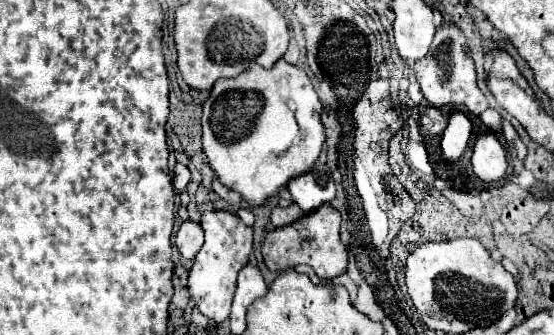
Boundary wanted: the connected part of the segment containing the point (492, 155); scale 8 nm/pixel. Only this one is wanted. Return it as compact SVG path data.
M485 133L475 141L471 163L473 163L475 175L481 181L499 181L507 173L505 149L491 133Z

